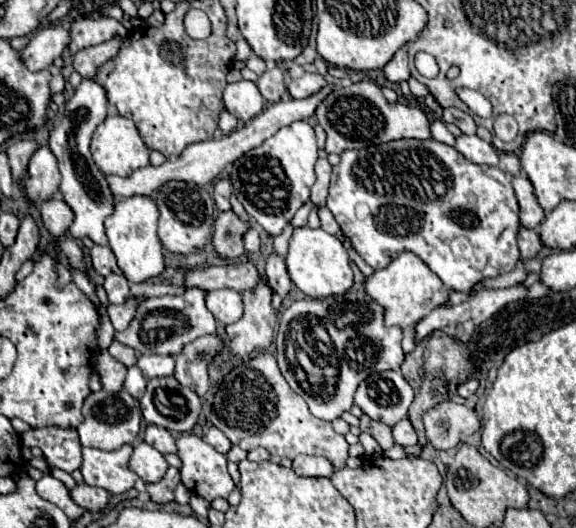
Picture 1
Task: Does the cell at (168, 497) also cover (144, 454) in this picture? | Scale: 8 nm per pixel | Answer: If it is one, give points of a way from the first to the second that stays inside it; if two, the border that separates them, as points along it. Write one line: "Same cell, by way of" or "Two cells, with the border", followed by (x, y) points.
Two cells, with the border (143, 485), (157, 483), (158, 481), (160, 481), (160, 479), (164, 477), (165, 472), (168, 470), (169, 466)

